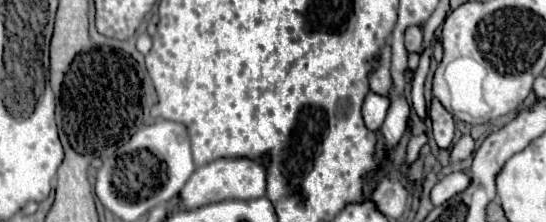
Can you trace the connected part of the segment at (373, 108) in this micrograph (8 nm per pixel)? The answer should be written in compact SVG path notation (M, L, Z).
M369 93L365 97L363 117L365 117L365 125L371 131L377 131L381 127L383 117L387 115L387 105L389 105L389 99L387 97L381 97L381 95L375 95L375 93Z

